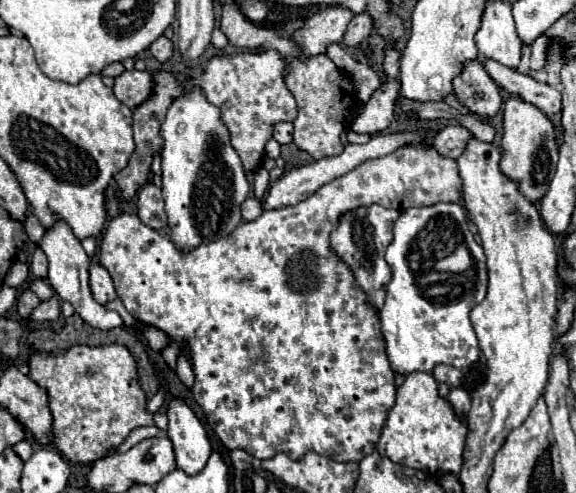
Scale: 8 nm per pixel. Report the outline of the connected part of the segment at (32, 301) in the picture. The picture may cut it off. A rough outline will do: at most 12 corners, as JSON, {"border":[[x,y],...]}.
{"border":[[22,290],[16,302],[20,318],[28,320],[40,304],[32,290]]}

